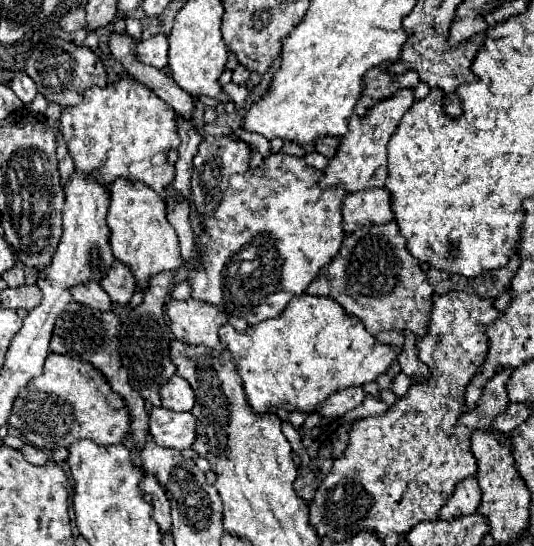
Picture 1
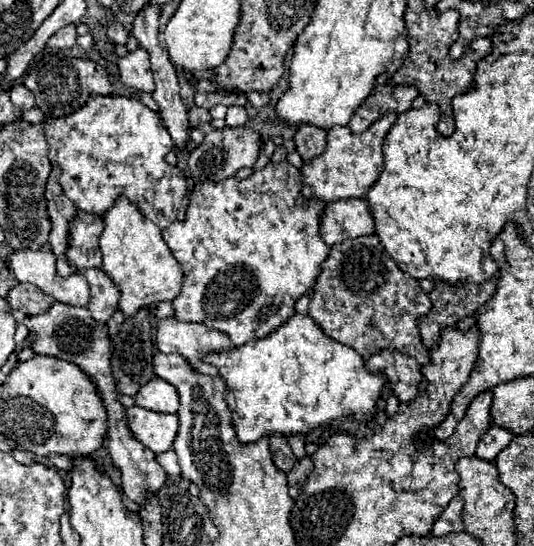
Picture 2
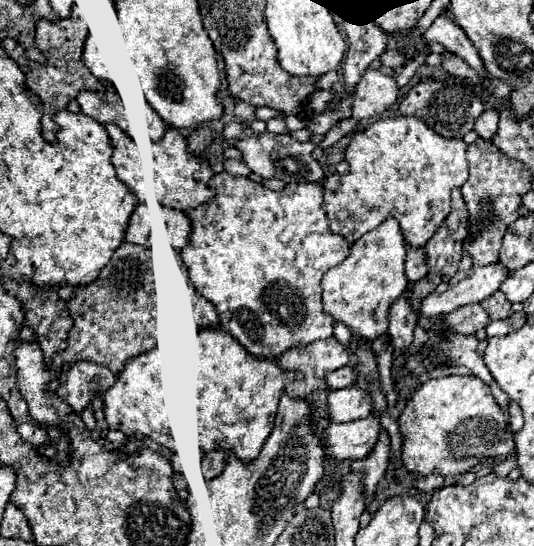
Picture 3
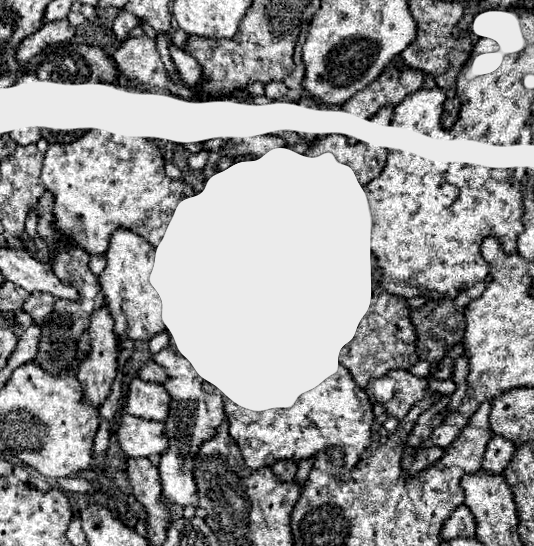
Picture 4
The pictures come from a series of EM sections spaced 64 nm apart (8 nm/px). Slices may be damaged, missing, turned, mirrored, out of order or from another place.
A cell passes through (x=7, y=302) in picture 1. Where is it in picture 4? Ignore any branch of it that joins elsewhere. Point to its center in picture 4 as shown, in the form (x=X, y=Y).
(x=39, y=305)

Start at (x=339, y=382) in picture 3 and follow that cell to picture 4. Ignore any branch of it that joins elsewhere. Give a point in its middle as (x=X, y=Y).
(x=151, y=372)

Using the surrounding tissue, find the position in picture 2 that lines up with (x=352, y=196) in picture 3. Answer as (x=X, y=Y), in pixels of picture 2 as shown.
(x=161, y=185)

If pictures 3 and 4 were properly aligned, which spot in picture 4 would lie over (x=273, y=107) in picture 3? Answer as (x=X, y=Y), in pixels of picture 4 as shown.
(x=243, y=78)

